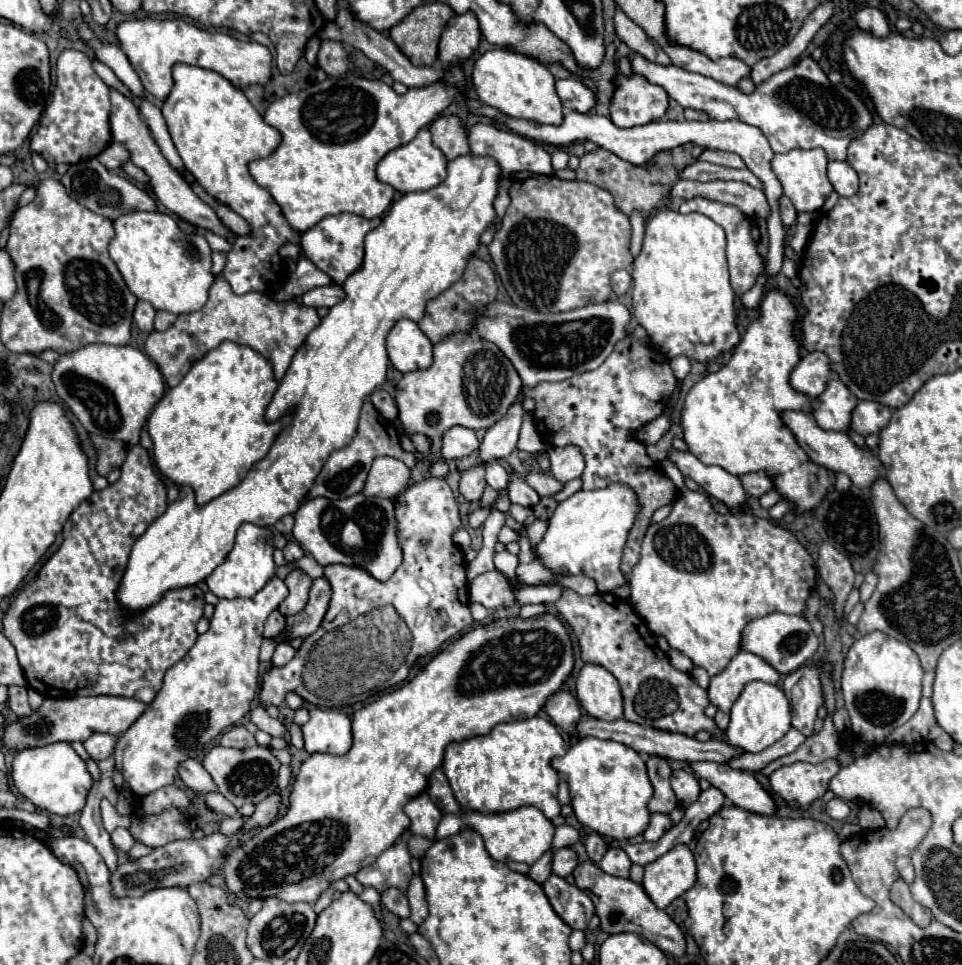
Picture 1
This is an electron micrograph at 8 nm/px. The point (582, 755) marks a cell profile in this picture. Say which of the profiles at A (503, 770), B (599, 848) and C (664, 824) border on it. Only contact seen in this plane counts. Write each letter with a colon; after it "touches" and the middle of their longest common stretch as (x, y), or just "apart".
A: touches (552, 765)
B: touches (599, 834)
C: touches (647, 824)

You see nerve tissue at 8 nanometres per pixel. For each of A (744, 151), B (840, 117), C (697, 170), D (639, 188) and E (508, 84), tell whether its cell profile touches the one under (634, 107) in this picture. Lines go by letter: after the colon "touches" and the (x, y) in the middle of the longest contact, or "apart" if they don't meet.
A: touches (631, 126)
B: touches (653, 84)
C: apart
D: apart
E: apart

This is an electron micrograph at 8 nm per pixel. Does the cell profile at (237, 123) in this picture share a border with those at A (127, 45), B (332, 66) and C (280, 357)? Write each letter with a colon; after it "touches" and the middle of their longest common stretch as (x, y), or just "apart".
A: touches (202, 68)
B: apart
C: touches (241, 293)

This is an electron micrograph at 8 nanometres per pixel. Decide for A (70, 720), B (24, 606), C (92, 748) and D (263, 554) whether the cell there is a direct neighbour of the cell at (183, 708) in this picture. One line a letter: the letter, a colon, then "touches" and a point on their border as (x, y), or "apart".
A: touches (134, 721)
B: touches (172, 666)
C: touches (115, 745)
D: touches (251, 596)

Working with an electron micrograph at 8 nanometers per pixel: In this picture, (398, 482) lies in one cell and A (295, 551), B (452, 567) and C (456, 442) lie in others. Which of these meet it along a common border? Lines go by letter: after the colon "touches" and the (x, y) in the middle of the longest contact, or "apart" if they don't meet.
A: apart
B: touches (403, 490)
C: apart

